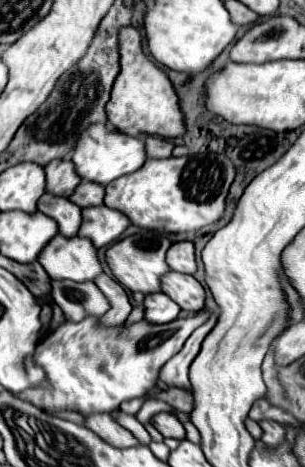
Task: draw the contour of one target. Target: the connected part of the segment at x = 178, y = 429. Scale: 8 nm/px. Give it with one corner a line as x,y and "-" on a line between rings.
159,412
151,418
151,424
163,434
163,438
177,438
183,440
185,438
185,428
183,424
177,420
177,416
169,414
169,412

